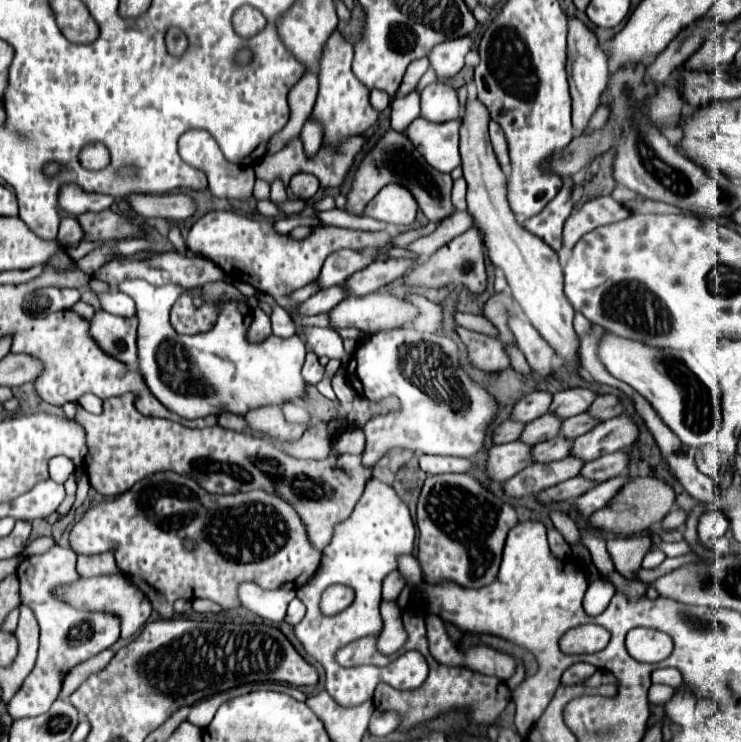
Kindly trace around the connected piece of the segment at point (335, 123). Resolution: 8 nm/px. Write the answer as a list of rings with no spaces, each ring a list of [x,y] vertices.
[[[334,31],[320,59],[320,73],[318,73],[320,91],[312,111],[312,117],[324,125],[324,141],[328,143],[340,141],[342,137],[348,135],[358,135],[378,119],[378,111],[374,111],[368,101],[370,91],[354,77],[350,65],[352,65],[352,45],[344,41],[338,31]]]

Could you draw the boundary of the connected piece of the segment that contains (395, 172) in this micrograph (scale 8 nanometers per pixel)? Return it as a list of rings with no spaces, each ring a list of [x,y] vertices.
[[[388,127],[384,131],[384,135],[364,153],[364,157],[354,173],[354,179],[352,179],[352,187],[350,187],[348,201],[346,201],[346,211],[352,215],[362,215],[366,205],[372,201],[372,197],[384,185],[390,185],[390,183],[398,183],[398,185],[406,187],[416,197],[418,207],[430,221],[442,221],[454,213],[454,207],[450,203],[452,177],[448,173],[440,173],[440,171],[432,169],[424,161],[424,157],[414,149],[410,137],[406,133],[394,131],[392,127]]]

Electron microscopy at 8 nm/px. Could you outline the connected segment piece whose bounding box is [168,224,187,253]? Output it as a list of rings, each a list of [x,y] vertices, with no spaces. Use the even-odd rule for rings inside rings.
[[[171,224],[171,229],[168,235],[169,241],[172,243],[173,247],[178,251],[185,253],[187,250],[185,241],[181,236],[179,228],[175,224]]]

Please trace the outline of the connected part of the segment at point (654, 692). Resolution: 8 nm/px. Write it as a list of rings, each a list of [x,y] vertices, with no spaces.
[[[652,685],[650,691],[648,691],[648,700],[649,703],[664,705],[672,695],[674,695],[672,687],[668,687],[668,685]]]

